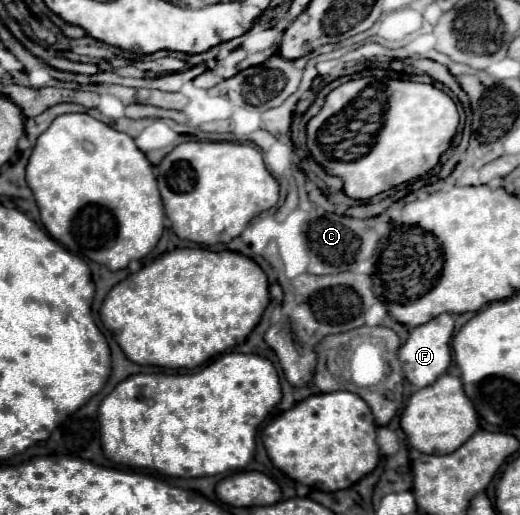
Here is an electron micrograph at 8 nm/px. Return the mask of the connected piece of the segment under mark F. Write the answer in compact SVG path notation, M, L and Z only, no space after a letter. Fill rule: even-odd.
M444 313L432 321L428 321L426 325L414 327L410 331L408 341L402 345L398 357L404 369L406 379L414 385L414 387L428 387L432 385L440 375L446 373L450 361L452 361L452 349L450 349L450 341L452 341L452 333L454 333L454 319L452 315Z

